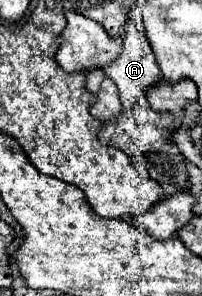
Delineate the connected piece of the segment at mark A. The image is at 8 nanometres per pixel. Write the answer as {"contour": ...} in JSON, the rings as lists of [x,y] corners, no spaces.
{"contour":[[[133,26],[123,34],[123,50],[105,68],[105,74],[117,84],[125,110],[135,108],[139,98],[147,96],[145,90],[161,80],[161,72],[157,70],[153,50],[143,30]]]}

